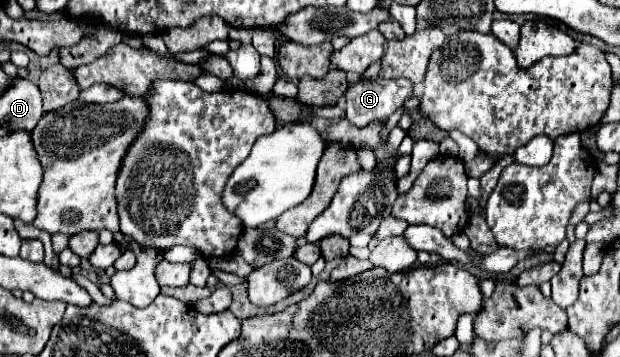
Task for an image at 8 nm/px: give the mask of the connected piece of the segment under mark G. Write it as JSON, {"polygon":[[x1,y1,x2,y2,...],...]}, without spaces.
{"polygon":[[364,78,350,82,346,98,346,120,362,128,372,120,386,120,408,98,414,96,414,86,408,78]]}

